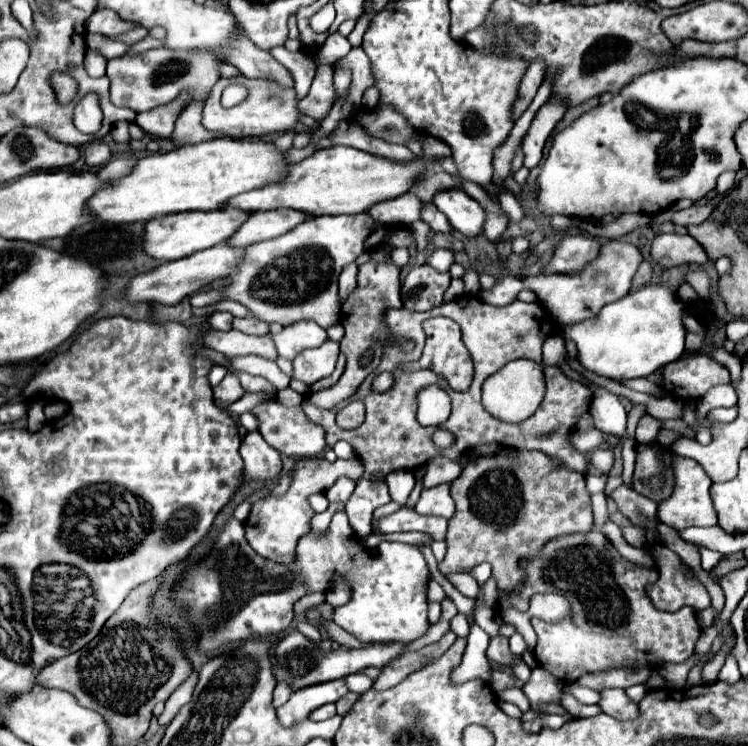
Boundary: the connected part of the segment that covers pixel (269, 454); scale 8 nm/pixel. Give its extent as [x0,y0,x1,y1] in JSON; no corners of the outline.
[241,431,281,479]

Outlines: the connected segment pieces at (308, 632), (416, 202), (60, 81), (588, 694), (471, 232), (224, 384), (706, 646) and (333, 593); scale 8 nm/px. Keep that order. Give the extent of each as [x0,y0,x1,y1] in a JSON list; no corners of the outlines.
[[297,621,321,643],[367,193,423,225],[51,71,77,105],[565,683,599,705],[433,189,485,237],[213,373,245,407],[695,625,717,655],[326,583,349,608]]

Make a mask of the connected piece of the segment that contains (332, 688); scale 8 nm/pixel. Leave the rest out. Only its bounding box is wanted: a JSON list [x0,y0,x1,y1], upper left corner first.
[277,679,349,727]

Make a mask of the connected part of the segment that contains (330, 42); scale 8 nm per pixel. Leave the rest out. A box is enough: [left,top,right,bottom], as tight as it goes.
[314,32,352,66]

